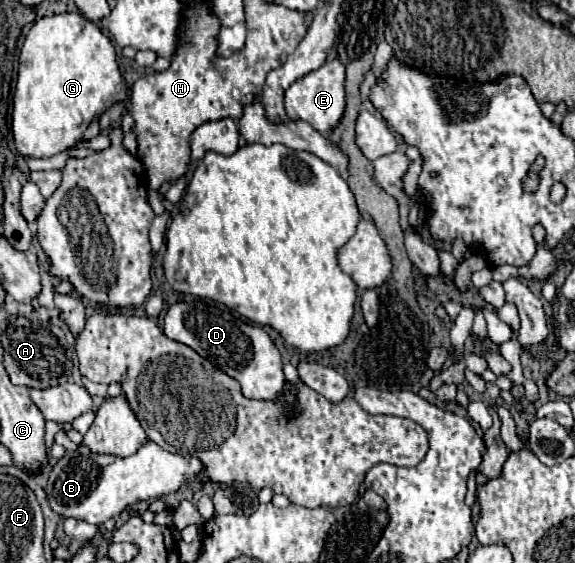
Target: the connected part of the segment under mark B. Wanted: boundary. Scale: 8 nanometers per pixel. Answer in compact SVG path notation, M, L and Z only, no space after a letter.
M152 441L142 445L136 455L126 459L114 455L98 455L80 445L74 453L66 453L52 467L46 495L50 507L60 517L74 517L94 525L104 525L110 517L118 517L136 501L148 501L176 493L180 485L190 481L200 469L202 463L198 459L168 453Z

